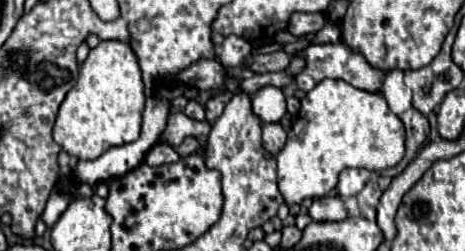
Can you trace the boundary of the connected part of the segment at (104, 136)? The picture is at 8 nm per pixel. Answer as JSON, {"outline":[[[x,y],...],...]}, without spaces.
{"outline":[[[100,41],[80,65],[76,85],[66,93],[56,123],[54,141],[76,159],[96,159],[108,147],[132,143],[140,135],[144,109],[144,83],[138,59],[128,43]]]}

